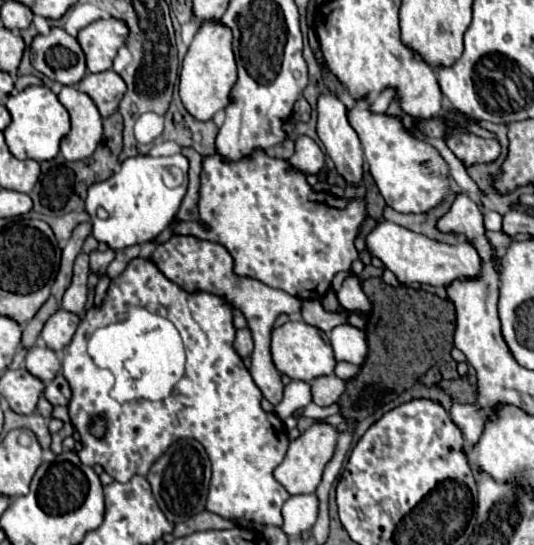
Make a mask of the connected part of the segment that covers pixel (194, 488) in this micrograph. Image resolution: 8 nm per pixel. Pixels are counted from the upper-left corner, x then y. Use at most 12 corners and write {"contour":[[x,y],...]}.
{"contour":[[195,439],[173,443],[147,481],[171,523],[205,509],[211,463]]}

